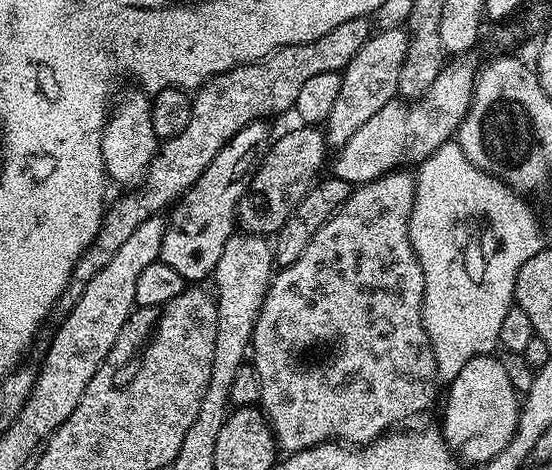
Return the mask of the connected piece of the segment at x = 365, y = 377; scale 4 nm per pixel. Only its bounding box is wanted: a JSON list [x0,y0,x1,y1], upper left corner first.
[250,169,436,453]

